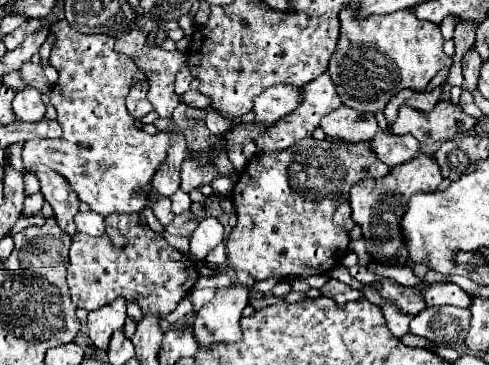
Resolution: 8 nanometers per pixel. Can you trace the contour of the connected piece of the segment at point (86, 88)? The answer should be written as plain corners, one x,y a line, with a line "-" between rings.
64,19
54,23
52,31
56,35
56,43
50,53
50,65
58,69
60,79
50,91
50,101
58,111
58,123
62,125
64,133
60,139
26,141
22,149
24,167
26,171
32,171
36,163
42,163
58,171
78,193
80,201
88,203
92,211
104,217
110,213
138,213
148,203
142,189
146,189
152,183
154,173
164,165
174,133
158,131
156,135
148,135
142,129
136,129
136,125
132,125
132,115
124,105
126,95
130,93
132,85
136,85
138,81
146,81
146,77
138,73
138,65
134,65
130,57
114,49
114,37
106,37
104,33
100,35
78,33

